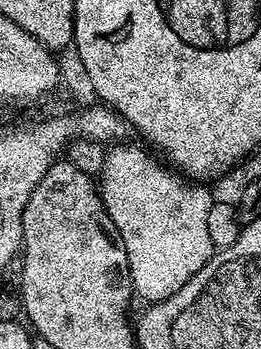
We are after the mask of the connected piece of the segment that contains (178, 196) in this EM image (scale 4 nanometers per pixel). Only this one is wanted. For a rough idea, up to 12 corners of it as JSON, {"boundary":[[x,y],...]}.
{"boundary":[[139,146],[105,150],[101,202],[134,294],[213,258],[215,197]]}

